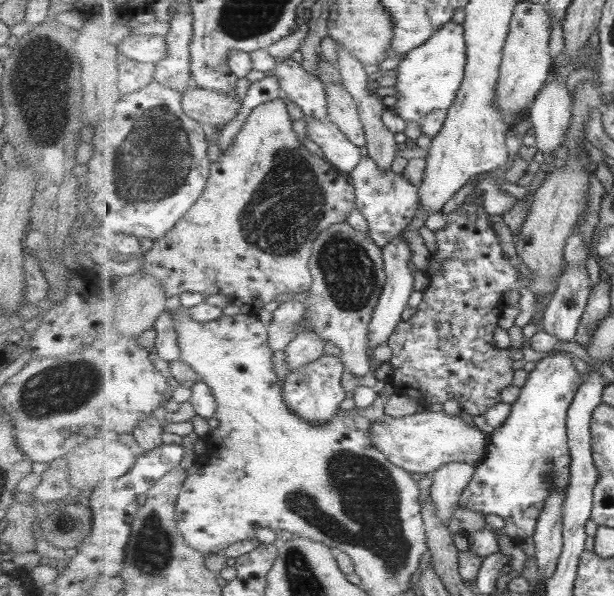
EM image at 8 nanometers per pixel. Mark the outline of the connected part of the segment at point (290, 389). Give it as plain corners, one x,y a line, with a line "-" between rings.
323,356
317,362
307,364
301,370
290,372
284,382
285,403
288,404
291,411
297,413
303,422
309,422
313,426
323,426
327,422
333,422
339,414
339,404
350,397
343,390
343,372
346,367
341,358
333,356

